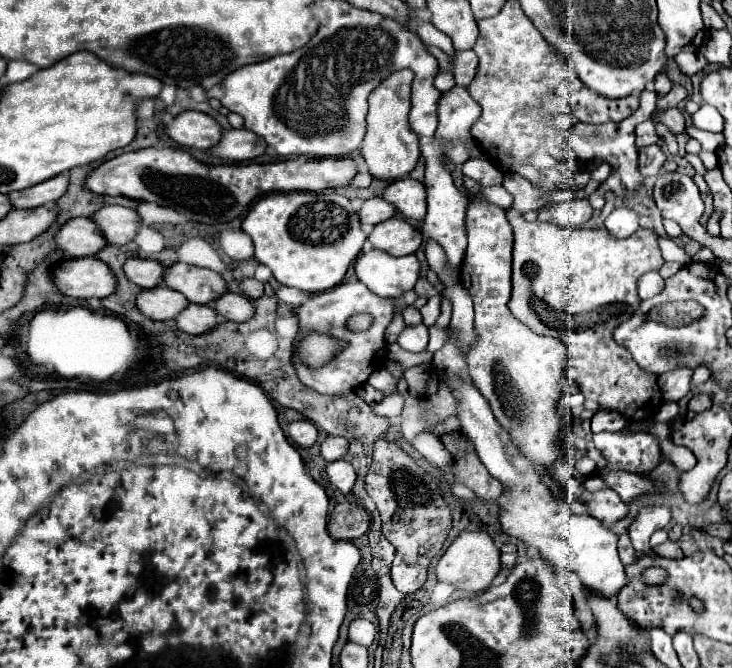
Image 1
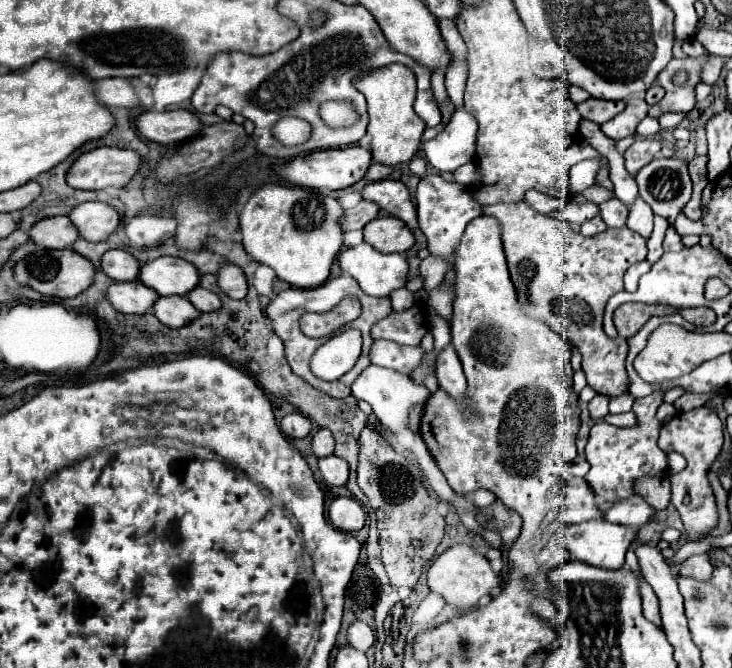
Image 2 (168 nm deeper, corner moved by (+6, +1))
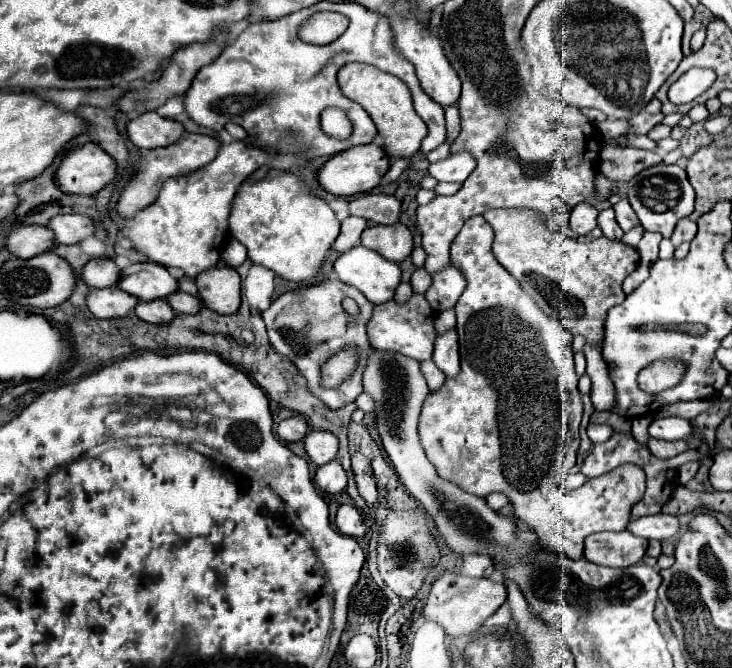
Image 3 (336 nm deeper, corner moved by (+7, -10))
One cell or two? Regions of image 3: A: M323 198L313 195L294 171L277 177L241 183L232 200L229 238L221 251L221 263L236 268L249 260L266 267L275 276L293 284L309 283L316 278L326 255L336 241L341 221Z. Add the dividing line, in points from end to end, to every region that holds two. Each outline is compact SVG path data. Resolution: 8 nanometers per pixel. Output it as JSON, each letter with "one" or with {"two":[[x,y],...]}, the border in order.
{"A":{"two":[[230,235],[245,248],[247,259]]}}

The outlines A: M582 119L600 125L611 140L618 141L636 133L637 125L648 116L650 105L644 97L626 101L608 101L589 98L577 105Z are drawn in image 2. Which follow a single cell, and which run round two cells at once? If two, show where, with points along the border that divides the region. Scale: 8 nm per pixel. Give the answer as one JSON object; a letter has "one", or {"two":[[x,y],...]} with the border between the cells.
{"A":{"two":[[626,101],[624,107],[619,112],[599,124]]}}

